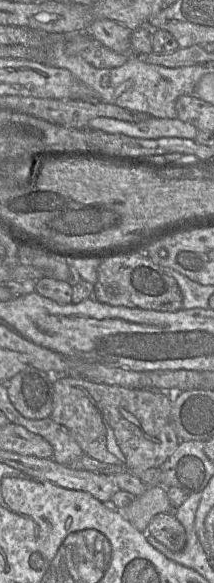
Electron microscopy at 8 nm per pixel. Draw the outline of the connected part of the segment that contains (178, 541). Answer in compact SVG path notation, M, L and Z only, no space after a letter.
M174 512L154 516L148 525L147 534L152 535L173 552L181 552L187 545L185 528Z

